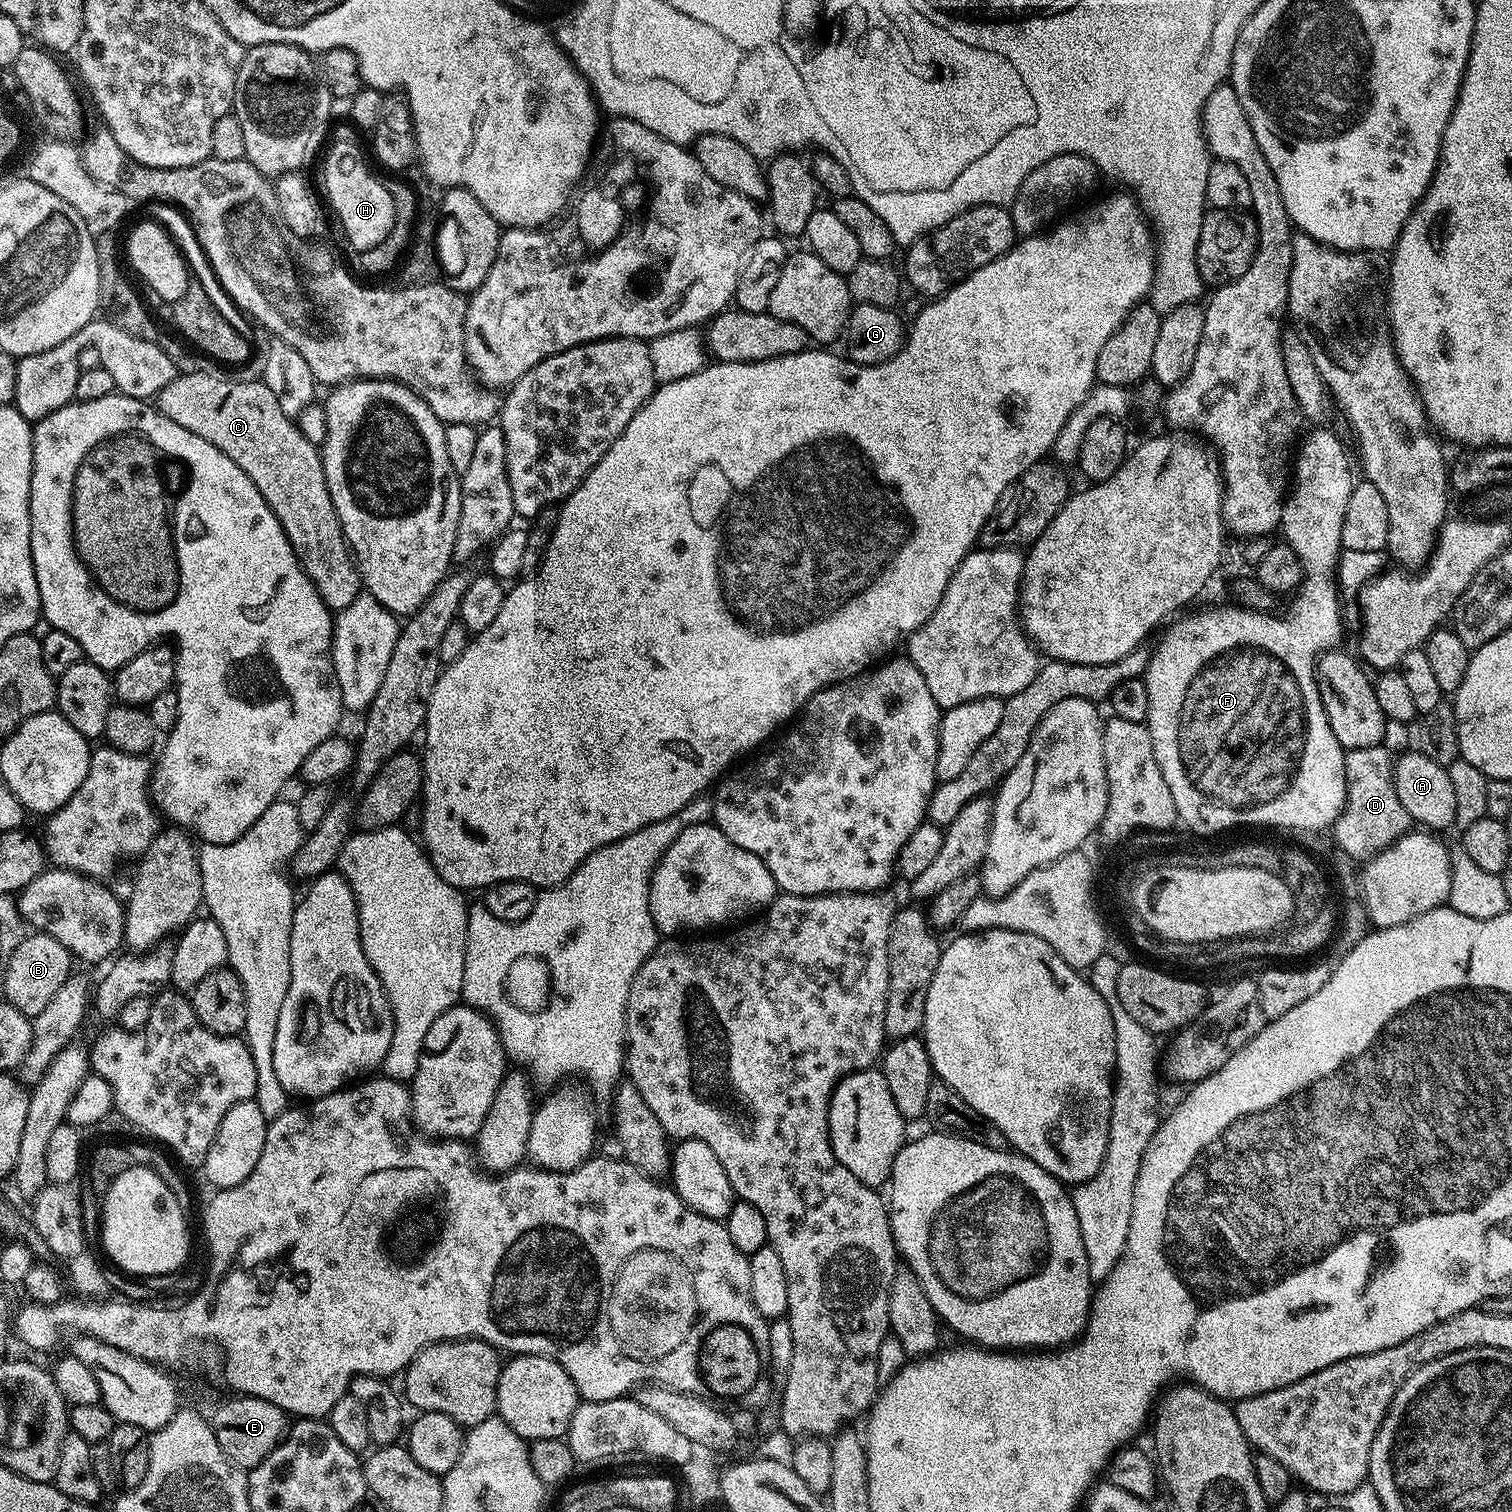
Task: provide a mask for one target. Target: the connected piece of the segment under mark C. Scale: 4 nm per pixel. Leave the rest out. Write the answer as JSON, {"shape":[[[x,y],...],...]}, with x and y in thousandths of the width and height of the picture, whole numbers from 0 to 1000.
{"shape":[[[138,245],[128,247],[117,247],[112,253],[112,255],[110,255],[105,261],[104,269],[106,272],[110,274],[110,276],[112,276],[112,279],[118,279],[118,282],[126,284],[126,287],[131,287],[131,290],[136,290],[136,292],[139,292],[139,295],[147,298],[147,300],[149,300],[149,303],[152,303],[152,306],[155,306],[157,308],[157,311],[160,311],[160,313],[163,313],[163,316],[165,316],[165,319],[168,319],[171,327],[173,327],[173,329],[177,333],[179,337],[184,343],[189,356],[192,358],[193,362],[196,363],[196,368],[198,370],[198,376],[205,382],[205,385],[208,385],[208,390],[210,390],[214,400],[220,405],[226,404],[226,403],[231,401],[231,398],[234,398],[234,396],[237,396],[239,393],[239,384],[234,372],[233,364],[230,362],[230,356],[228,354],[225,343],[221,337],[221,332],[218,332],[218,324],[216,321],[216,313],[214,313],[212,297],[210,294],[206,294],[200,287],[198,280],[194,276],[190,275],[187,271],[187,269],[184,269],[184,263],[181,263],[181,258],[179,258],[179,255],[176,255],[174,251],[159,251],[154,250],[154,251],[150,251],[148,249],[142,249],[142,246]]]}

